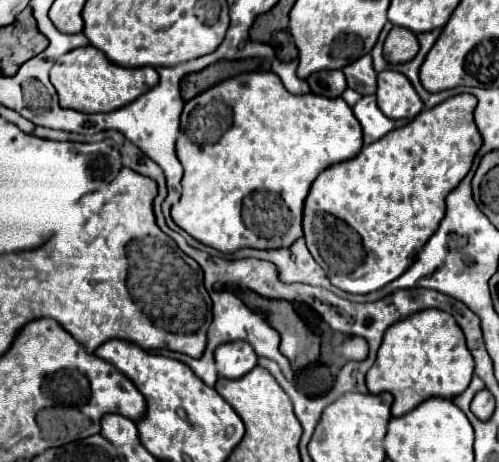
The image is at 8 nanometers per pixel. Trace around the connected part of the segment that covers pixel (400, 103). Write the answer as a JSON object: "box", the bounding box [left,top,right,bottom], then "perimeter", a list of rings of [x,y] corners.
{"box":[377,70,425,120],"perimeter":[[[385,70],[377,76],[377,104],[393,120],[413,120],[425,104],[405,74]]]}

